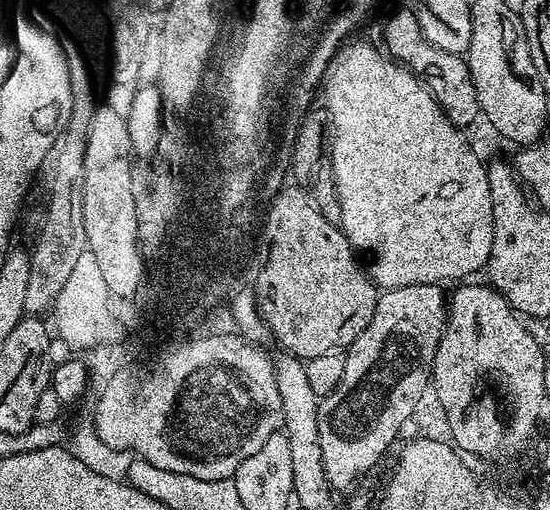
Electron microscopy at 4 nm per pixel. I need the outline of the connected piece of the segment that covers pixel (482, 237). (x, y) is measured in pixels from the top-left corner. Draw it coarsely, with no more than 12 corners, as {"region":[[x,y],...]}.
{"region":[[384,49],[320,85],[378,287],[484,271],[487,166]]}

